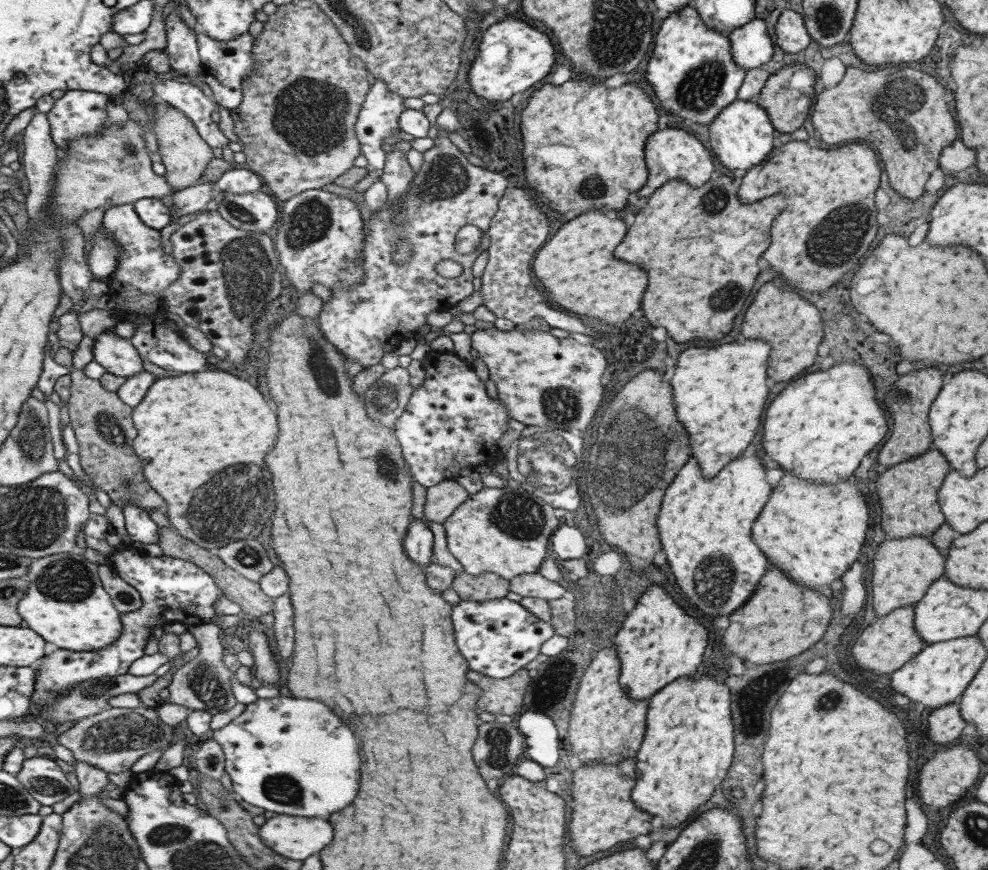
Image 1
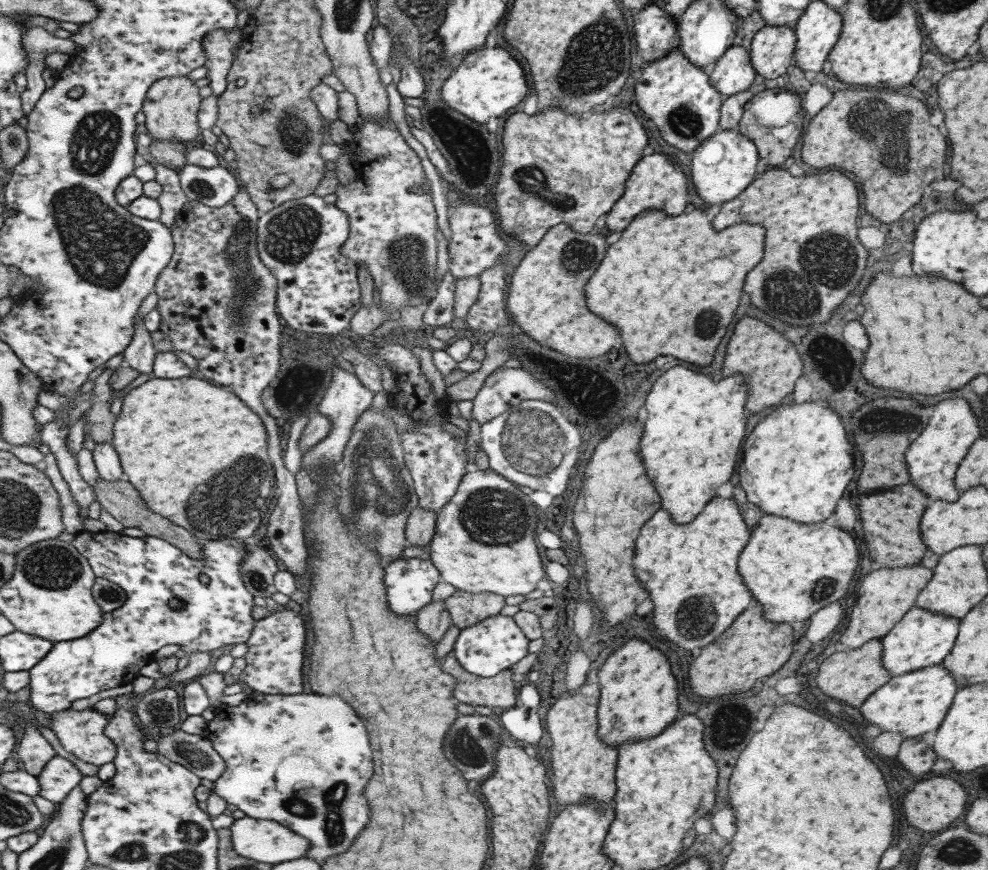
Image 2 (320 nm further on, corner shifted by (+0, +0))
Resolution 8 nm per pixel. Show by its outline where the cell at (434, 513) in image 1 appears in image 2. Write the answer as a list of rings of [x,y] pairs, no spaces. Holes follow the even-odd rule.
[[[416,506],[405,521],[405,538],[408,546],[424,546],[427,548],[434,534],[436,511],[425,510]]]

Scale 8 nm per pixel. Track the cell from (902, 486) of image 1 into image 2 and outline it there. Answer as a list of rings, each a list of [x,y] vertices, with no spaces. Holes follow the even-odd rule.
[[[912,482],[893,487],[889,490],[864,493],[859,496],[859,499],[857,510],[859,510],[858,515],[859,520],[861,520],[863,540],[865,540],[869,558],[873,562],[878,562],[881,566],[887,568],[909,568],[918,564],[926,550],[920,537],[920,519],[930,499]]]

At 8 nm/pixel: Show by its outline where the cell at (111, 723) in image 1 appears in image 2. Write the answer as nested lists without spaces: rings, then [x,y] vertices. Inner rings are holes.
[[[178,729],[156,739],[159,754],[189,769],[195,776],[213,782],[224,773],[222,758],[203,734],[187,734]]]

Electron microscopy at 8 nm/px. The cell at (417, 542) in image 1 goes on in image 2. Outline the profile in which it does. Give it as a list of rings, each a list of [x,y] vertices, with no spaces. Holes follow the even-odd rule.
[[[400,557],[389,563],[383,574],[383,584],[385,584],[385,596],[387,596],[387,604],[389,610],[393,614],[416,614],[420,608],[430,603],[431,590],[435,588],[437,582],[442,582],[438,570],[431,564],[431,561],[419,558]]]

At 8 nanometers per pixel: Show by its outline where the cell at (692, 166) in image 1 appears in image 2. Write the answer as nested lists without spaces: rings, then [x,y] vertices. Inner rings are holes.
[[[663,153],[642,156],[631,169],[623,194],[613,203],[605,216],[604,227],[612,232],[621,232],[640,212],[654,208],[669,216],[677,216],[688,209],[686,169]]]

